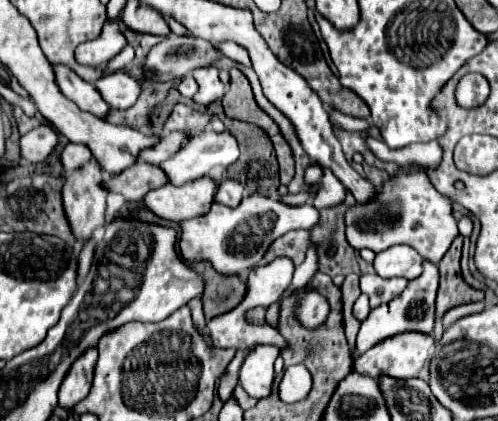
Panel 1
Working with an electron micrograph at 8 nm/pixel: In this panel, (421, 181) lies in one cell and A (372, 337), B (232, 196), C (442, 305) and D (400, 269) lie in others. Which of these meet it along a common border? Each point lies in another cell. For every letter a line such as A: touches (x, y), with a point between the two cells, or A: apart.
A: touches (430, 261)
B: apart
C: touches (448, 249)
D: touches (402, 244)

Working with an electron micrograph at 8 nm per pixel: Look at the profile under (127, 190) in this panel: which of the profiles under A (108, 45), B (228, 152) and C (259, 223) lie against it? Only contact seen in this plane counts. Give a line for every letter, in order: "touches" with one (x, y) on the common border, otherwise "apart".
A: apart
B: touches (163, 173)
C: apart

